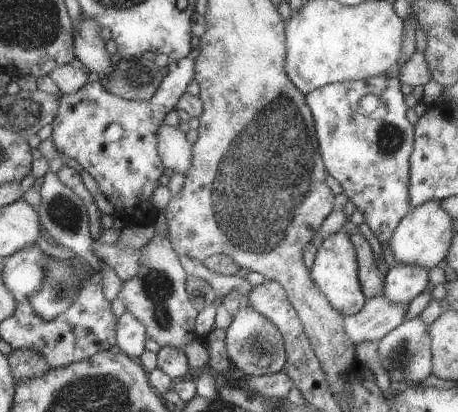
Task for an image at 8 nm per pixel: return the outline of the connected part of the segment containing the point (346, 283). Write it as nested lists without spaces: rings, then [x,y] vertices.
[[[344,231],[330,234],[318,250],[315,250],[314,264],[310,270],[313,281],[326,295],[328,302],[344,316],[356,314],[367,301],[359,276],[355,246]]]

